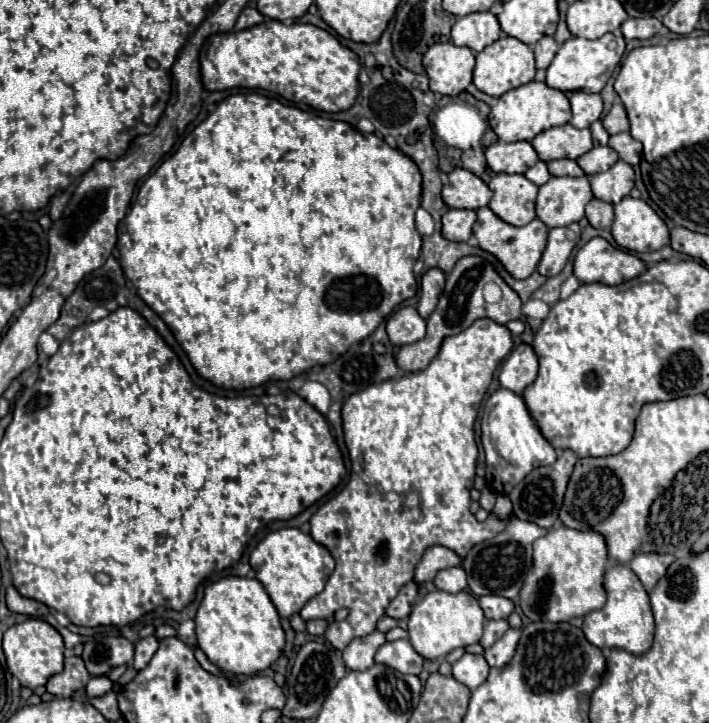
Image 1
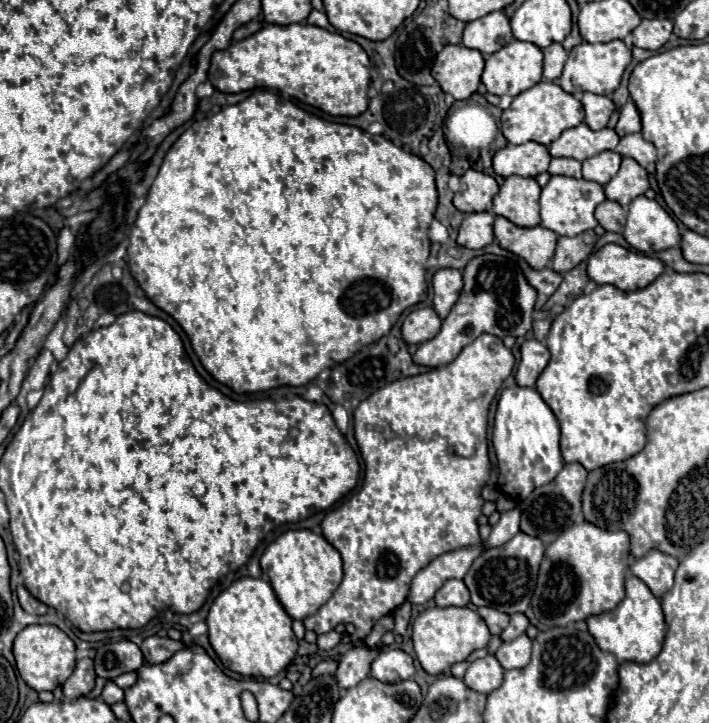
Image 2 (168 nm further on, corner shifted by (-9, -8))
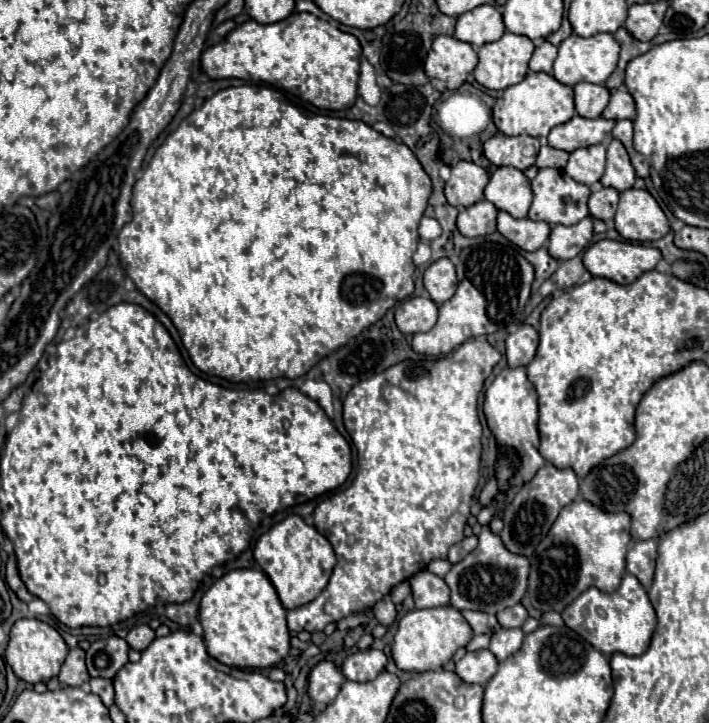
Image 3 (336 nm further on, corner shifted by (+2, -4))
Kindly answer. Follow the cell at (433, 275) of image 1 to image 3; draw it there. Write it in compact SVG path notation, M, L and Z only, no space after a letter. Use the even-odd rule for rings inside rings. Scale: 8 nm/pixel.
M437 259L425 269L423 277L425 289L429 291L431 299L441 305L449 301L455 295L457 289L457 277L455 277L455 267L449 259Z

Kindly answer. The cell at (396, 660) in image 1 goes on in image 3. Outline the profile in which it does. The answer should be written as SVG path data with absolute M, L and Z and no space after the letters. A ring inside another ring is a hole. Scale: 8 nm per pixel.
M365 649L349 655L341 665L345 679L371 681L387 667L387 655L379 649Z

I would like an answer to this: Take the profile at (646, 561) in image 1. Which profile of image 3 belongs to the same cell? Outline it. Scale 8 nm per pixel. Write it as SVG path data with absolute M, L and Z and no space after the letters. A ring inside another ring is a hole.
M637 541L627 551L627 571L635 575L645 589L653 583L653 571L657 565L657 541Z

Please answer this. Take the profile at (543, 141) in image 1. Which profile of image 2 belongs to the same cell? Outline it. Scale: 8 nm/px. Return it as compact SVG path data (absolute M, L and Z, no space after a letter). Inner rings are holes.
M580 123L578 127L564 131L556 141L550 143L548 149L552 157L572 157L584 161L606 149L614 149L618 141L620 137L614 129L604 127L600 131L592 131L586 123Z

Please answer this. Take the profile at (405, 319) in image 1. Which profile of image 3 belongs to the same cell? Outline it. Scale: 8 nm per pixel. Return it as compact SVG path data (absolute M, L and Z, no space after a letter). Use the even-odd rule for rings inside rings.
M413 297L395 309L395 323L401 333L429 331L437 321L437 305L429 297Z

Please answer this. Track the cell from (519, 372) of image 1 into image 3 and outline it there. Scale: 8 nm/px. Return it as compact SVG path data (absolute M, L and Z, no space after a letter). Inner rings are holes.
M521 325L505 341L509 367L525 367L533 361L539 345L539 335L531 325Z

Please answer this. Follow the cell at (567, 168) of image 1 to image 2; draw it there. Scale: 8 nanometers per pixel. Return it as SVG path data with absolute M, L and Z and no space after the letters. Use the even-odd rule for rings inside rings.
M554 157L548 167L550 175L566 175L566 177L576 177L580 179L580 161L570 159L570 157Z

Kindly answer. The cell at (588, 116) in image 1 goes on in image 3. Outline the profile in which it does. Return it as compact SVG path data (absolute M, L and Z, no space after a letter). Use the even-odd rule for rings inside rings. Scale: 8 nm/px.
M577 83L575 91L575 109L585 119L597 119L609 103L611 91L605 85L593 83Z

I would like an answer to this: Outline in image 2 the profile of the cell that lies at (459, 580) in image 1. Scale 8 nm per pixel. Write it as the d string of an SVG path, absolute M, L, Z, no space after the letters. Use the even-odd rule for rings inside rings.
M450 579L434 595L434 601L438 607L466 607L470 603L470 595L468 595L468 589L462 581Z

